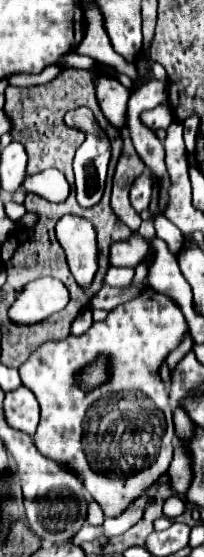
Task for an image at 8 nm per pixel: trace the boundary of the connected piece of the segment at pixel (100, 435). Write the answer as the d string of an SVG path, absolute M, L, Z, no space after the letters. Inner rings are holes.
M144 289L140 297L118 305L102 323L94 323L84 335L68 335L64 341L48 341L40 345L40 349L36 349L36 353L32 353L32 357L28 357L28 361L20 367L22 383L36 395L42 411L40 425L34 435L36 449L42 455L66 463L72 471L76 471L106 517L118 517L124 513L136 499L146 495L150 485L160 481L160 477L168 471L174 455L174 423L168 391L160 381L158 367L168 357L168 353L180 345L186 329L186 319L176 303L152 289ZM100 355L108 359L108 381L90 391L80 389L76 385L76 375ZM132 389L134 397L126 397Z

